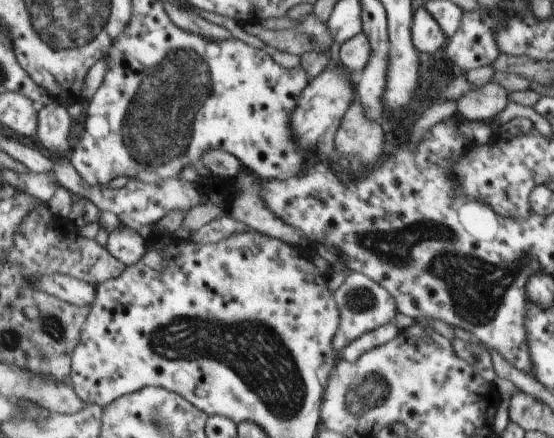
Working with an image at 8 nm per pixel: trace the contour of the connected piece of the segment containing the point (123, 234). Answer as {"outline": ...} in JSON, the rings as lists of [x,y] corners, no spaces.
{"outline":[[[122,225],[121,228],[107,233],[106,250],[115,259],[123,262],[127,267],[142,260],[149,242],[144,241],[135,230],[130,230]]]}

